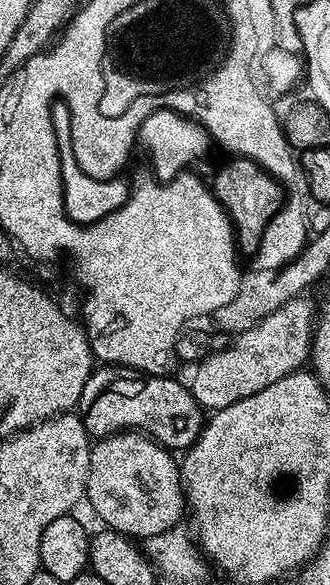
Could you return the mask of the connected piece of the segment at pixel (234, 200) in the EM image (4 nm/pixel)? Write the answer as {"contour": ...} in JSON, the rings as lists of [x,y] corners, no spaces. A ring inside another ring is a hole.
{"contour":[[[235,157],[232,163],[224,162],[217,173],[217,189],[213,192],[220,207],[227,212],[235,233],[238,250],[253,257],[265,237],[269,221],[280,211],[285,202],[285,188],[266,167],[254,163],[251,159]]]}

